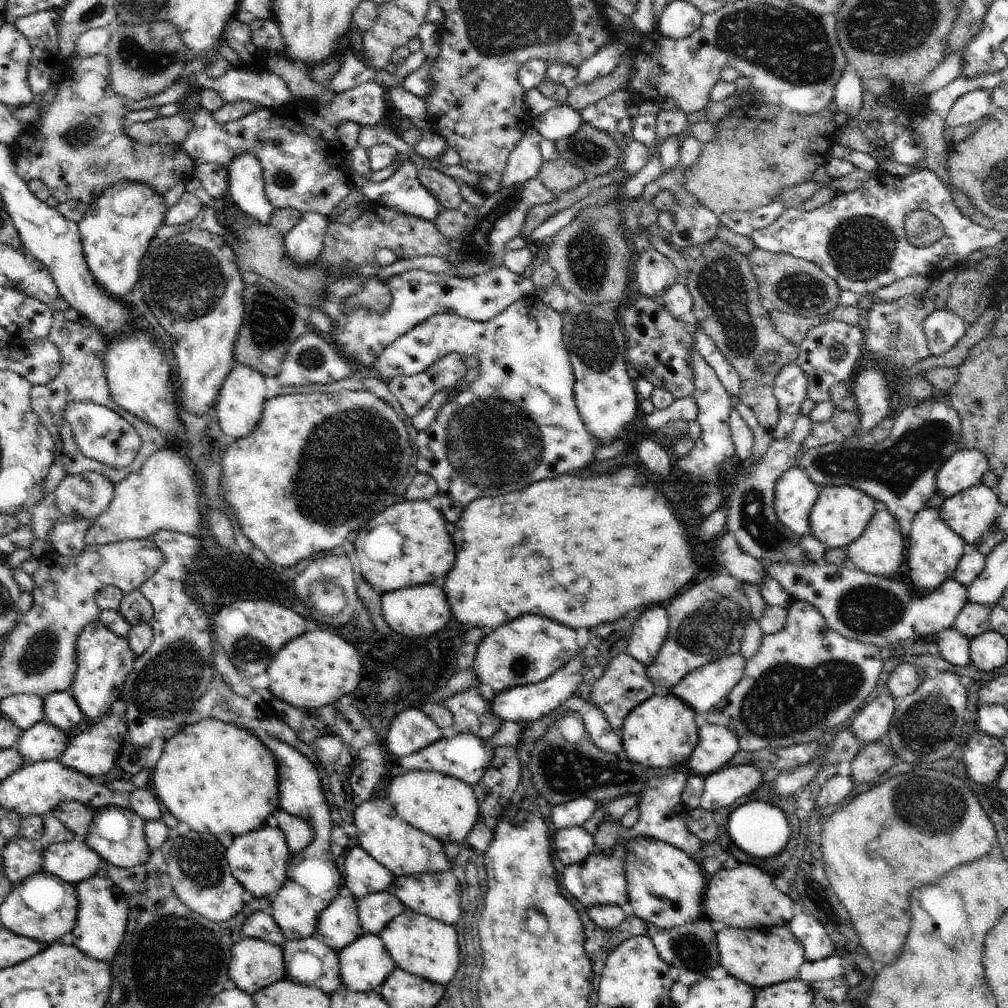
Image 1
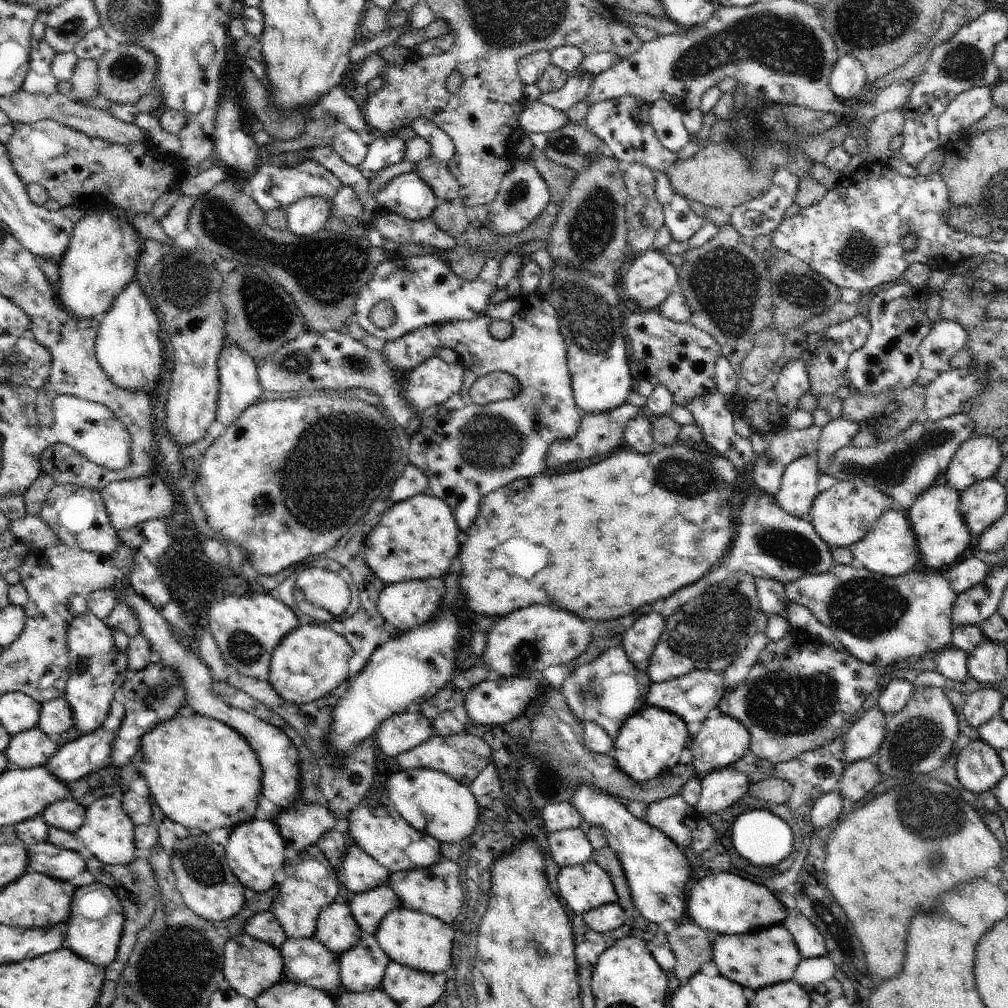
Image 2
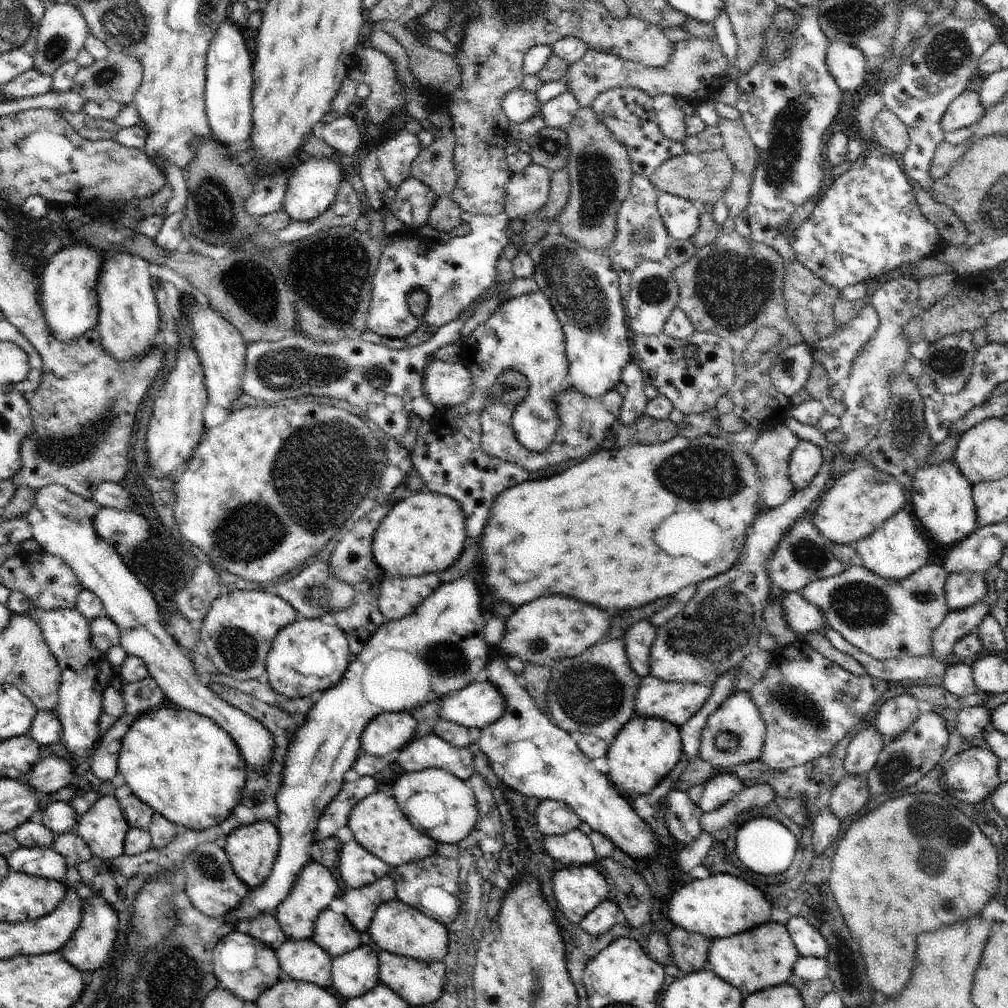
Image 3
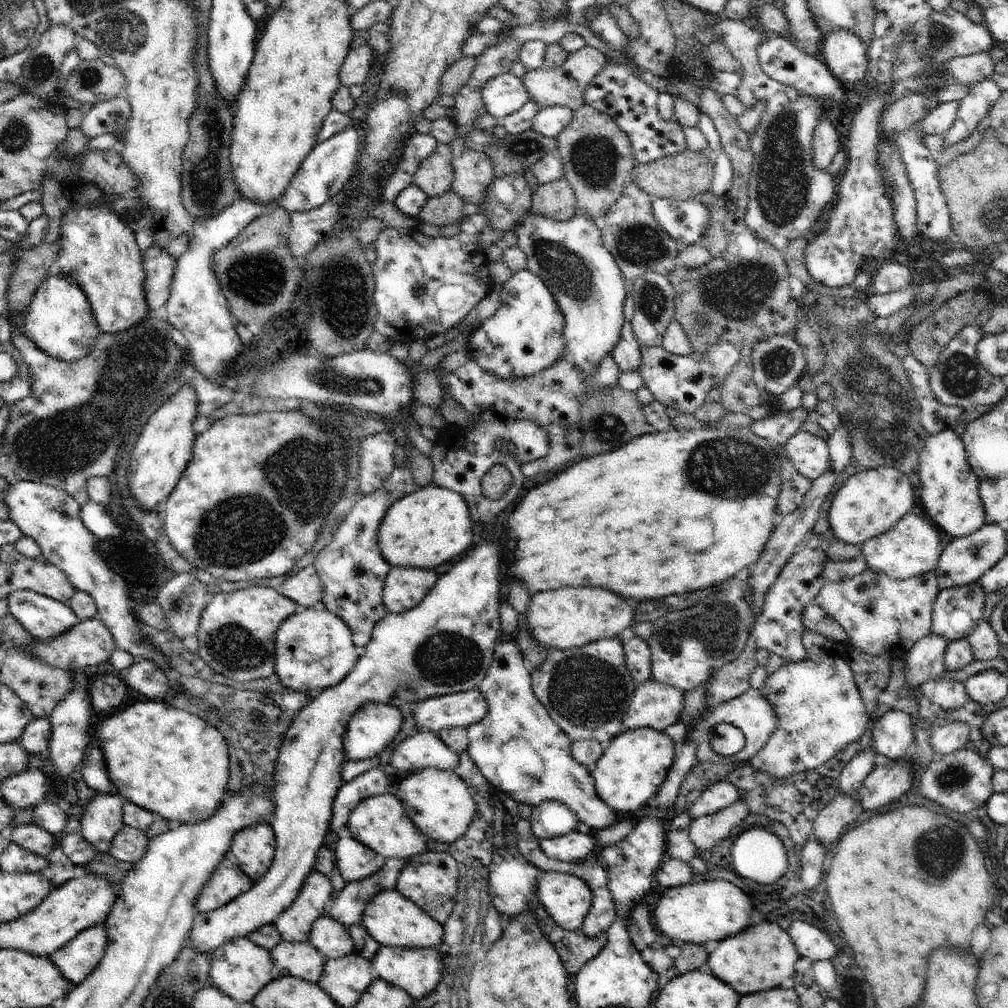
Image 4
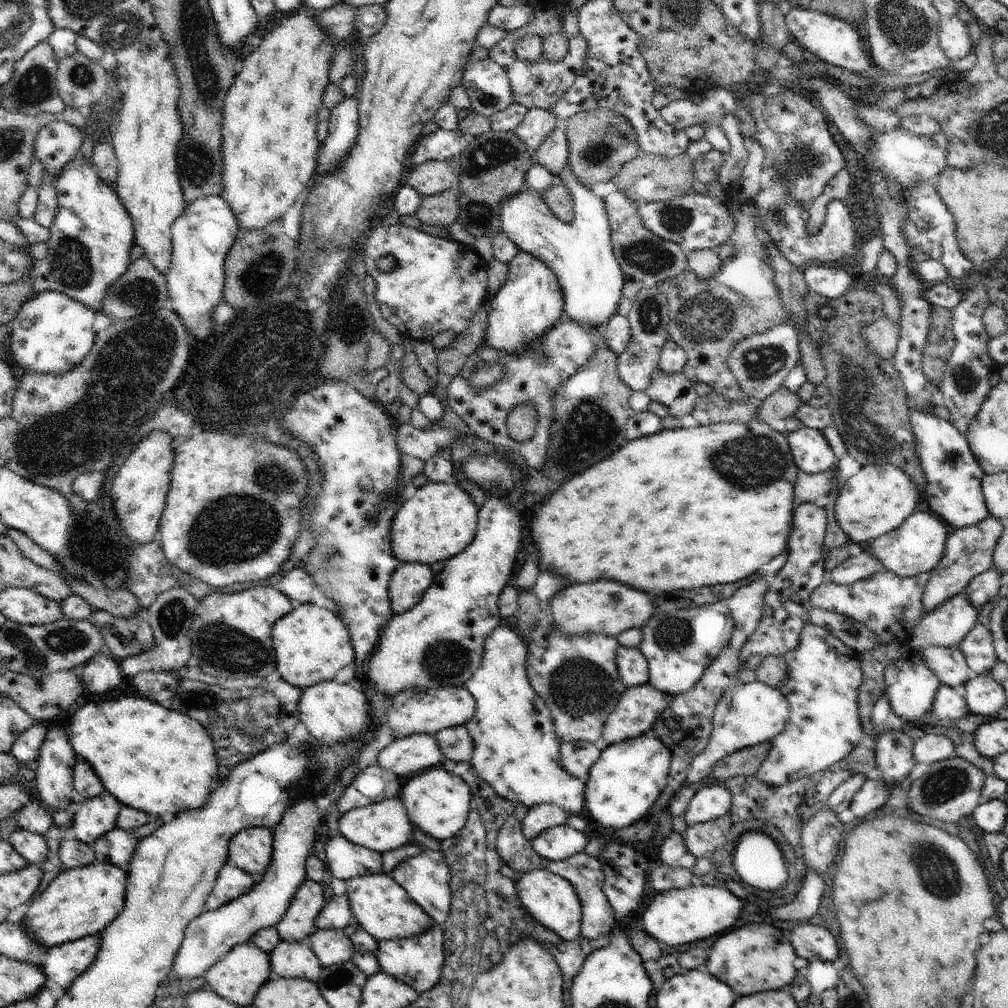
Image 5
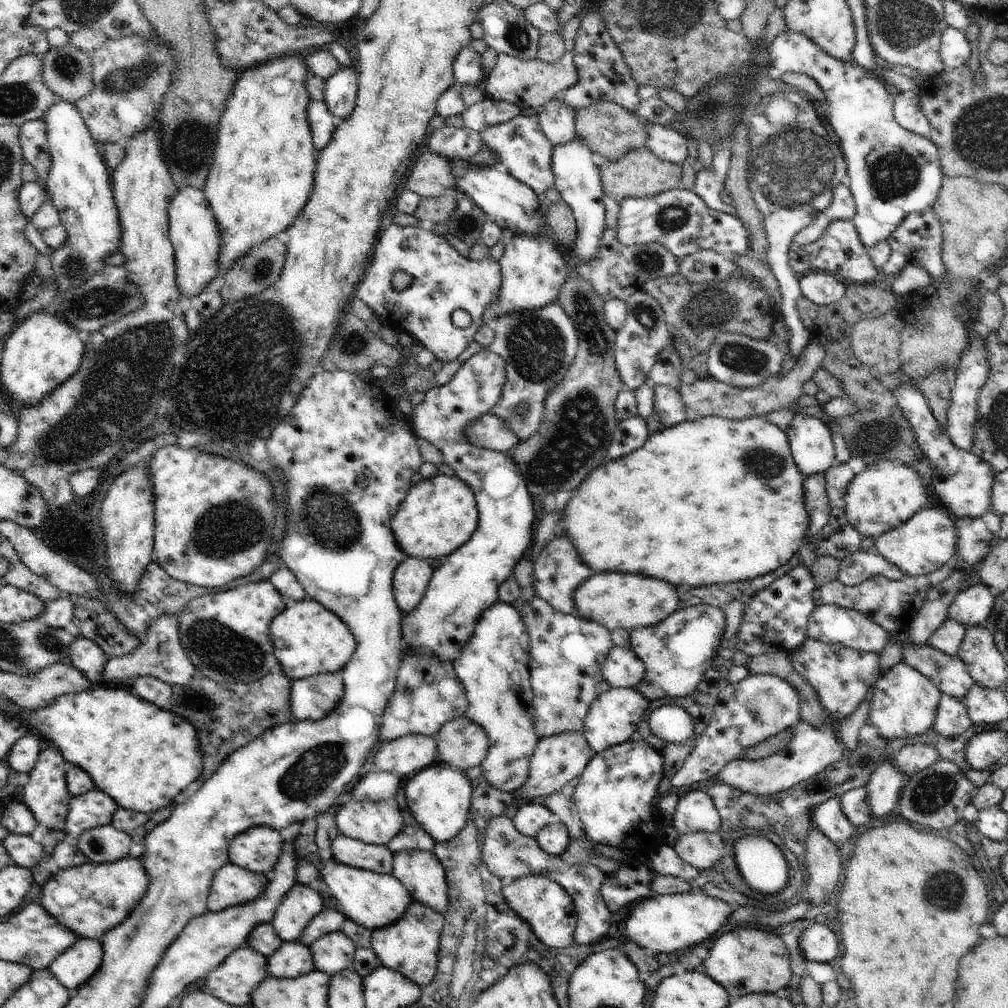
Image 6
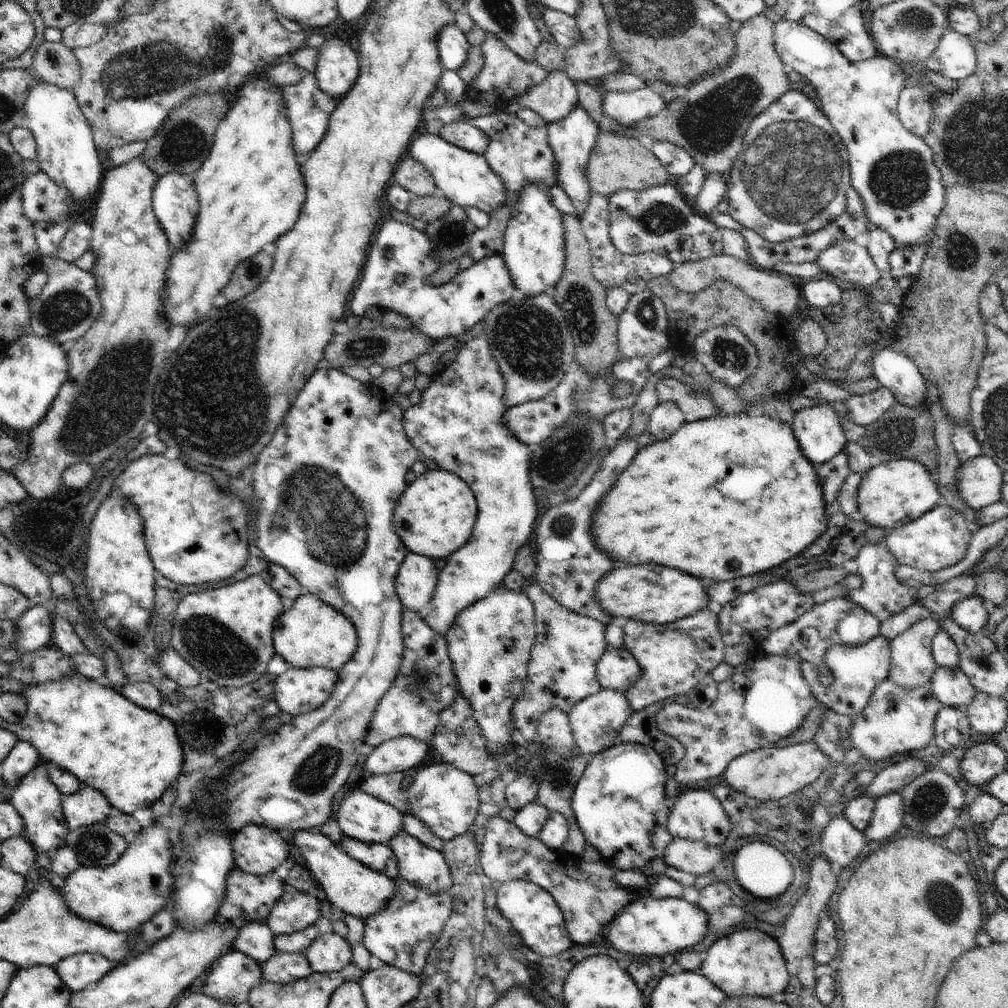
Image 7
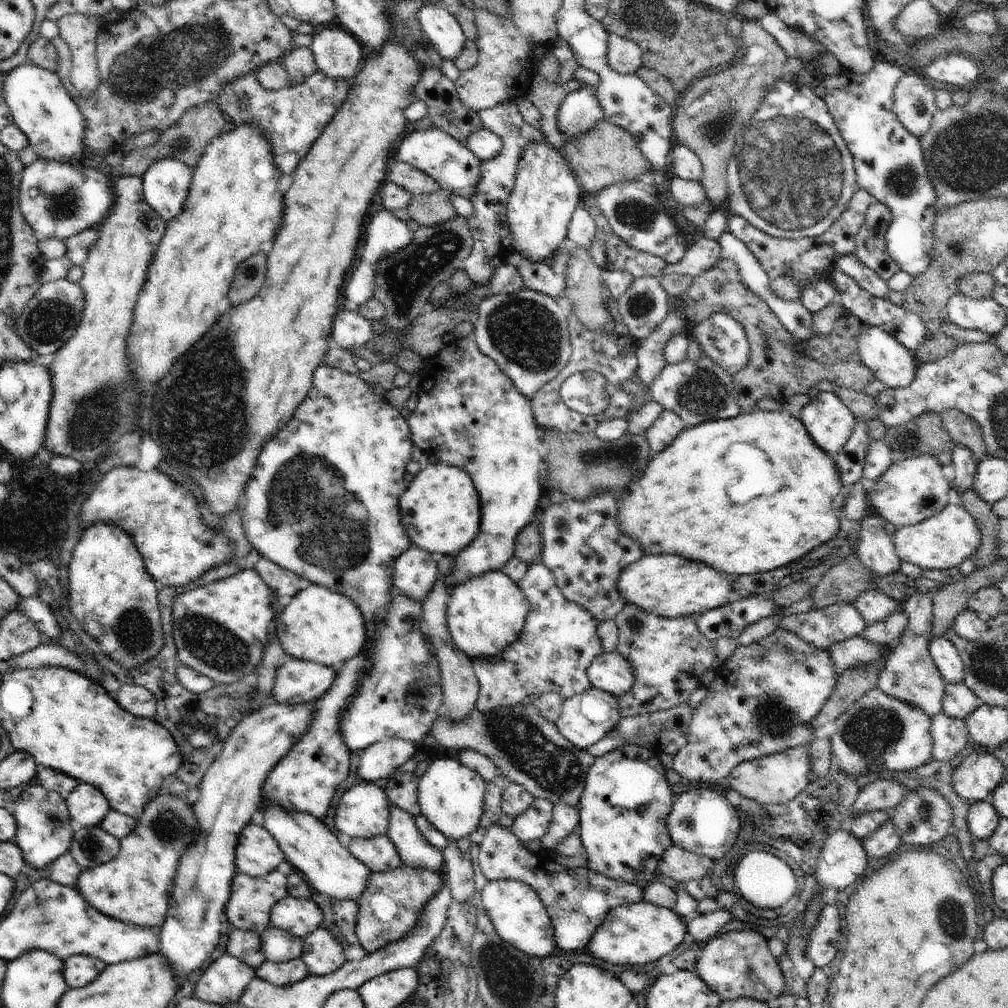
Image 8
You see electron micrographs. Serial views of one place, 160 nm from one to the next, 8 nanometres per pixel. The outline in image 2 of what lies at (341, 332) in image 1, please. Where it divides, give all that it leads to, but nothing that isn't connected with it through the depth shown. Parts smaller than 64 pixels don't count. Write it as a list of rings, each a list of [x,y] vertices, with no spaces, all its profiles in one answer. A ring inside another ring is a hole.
[[[396,253],[384,260],[378,268],[376,268],[374,276],[362,287],[359,292],[359,300],[357,306],[358,323],[369,335],[376,336],[385,341],[391,341],[400,338],[407,332],[416,330],[424,325],[443,323],[448,321],[471,321],[479,319],[488,311],[490,305],[490,298],[496,294],[499,289],[497,280],[499,278],[501,262],[498,260],[489,259],[482,268],[478,276],[472,280],[467,281],[452,272],[450,265],[444,260],[440,260],[436,254],[430,256],[415,256],[405,257]],[[387,300],[391,302],[394,307],[396,319],[387,329],[379,329],[372,321],[370,321],[370,310],[377,302]]]

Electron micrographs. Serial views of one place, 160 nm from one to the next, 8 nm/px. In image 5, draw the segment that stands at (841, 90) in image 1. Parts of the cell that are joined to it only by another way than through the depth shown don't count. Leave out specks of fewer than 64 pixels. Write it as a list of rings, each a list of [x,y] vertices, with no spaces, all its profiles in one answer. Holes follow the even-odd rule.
[[[793,1],[791,2],[792,8],[785,18],[789,32],[801,42],[802,46],[809,48],[812,54],[834,66],[840,66],[840,68],[846,68],[846,70],[859,74],[867,72],[874,66],[868,51],[865,51],[863,47],[863,40],[866,39],[861,31],[843,20],[820,11],[800,8]]]

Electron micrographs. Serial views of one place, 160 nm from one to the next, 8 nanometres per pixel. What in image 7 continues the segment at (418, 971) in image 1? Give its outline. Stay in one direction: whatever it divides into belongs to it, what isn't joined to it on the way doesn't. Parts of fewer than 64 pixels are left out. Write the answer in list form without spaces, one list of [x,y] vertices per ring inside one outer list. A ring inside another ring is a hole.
[[[318,828],[296,831],[292,844],[301,850],[305,860],[304,866],[313,874],[316,885],[325,891],[327,902],[334,904],[347,915],[365,921],[367,918],[381,913],[396,894],[395,879],[381,875],[361,862],[350,858],[337,845],[332,844]]]

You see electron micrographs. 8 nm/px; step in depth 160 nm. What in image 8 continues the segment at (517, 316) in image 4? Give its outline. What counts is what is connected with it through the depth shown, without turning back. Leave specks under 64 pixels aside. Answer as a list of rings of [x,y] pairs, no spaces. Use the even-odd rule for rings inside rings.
[[[546,140],[541,141],[540,143],[532,141],[525,149],[520,158],[519,163],[517,164],[517,175],[515,178],[515,185],[510,193],[510,196],[507,200],[507,220],[508,220],[508,227],[511,229],[511,237],[512,239],[512,246],[513,250],[518,253],[520,256],[523,256],[526,260],[529,260],[533,263],[544,263],[545,261],[549,261],[551,258],[557,255],[560,251],[560,247],[562,243],[568,238],[568,231],[569,231],[569,224],[572,213],[575,211],[575,208],[578,204],[583,204],[584,196],[581,192],[581,188],[577,183],[576,177],[570,170],[570,166],[568,166],[568,162],[566,161],[565,157],[562,157],[559,152],[555,149],[552,149]]]

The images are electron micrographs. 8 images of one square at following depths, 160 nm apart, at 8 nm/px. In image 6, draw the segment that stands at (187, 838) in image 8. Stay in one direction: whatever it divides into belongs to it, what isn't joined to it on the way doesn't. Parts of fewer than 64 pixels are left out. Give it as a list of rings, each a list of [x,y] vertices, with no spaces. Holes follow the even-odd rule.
[[[141,857],[126,858],[102,864],[86,861],[72,868],[54,869],[51,877],[40,888],[39,902],[49,916],[80,939],[100,940],[102,934],[116,928],[116,924],[120,924],[120,920],[132,912],[140,896],[144,896],[148,878],[140,860]]]

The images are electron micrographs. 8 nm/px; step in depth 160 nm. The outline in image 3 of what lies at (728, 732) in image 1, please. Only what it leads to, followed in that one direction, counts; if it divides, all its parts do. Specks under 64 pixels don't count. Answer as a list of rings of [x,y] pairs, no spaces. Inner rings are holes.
[[[748,690],[736,692],[708,718],[702,730],[698,757],[704,760],[704,762],[710,762],[717,771],[731,770],[740,764],[760,759],[765,736],[766,724],[762,722],[762,716],[758,712],[758,706],[752,702],[750,692]],[[720,732],[732,732],[732,734],[736,734],[738,736],[738,746],[734,750],[730,750],[730,752],[728,750],[726,752],[717,751],[716,736]]]

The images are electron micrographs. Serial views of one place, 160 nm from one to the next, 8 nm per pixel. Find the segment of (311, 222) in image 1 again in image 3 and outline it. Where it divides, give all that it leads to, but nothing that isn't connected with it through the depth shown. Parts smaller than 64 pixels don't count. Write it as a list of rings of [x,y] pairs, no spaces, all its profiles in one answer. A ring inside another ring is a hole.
[[[339,153],[333,157],[317,159],[311,156],[305,156],[296,161],[293,167],[292,177],[288,180],[288,190],[282,204],[282,209],[295,222],[310,222],[316,220],[320,214],[324,214],[334,203],[339,193],[340,182],[346,174],[343,165],[339,160]]]

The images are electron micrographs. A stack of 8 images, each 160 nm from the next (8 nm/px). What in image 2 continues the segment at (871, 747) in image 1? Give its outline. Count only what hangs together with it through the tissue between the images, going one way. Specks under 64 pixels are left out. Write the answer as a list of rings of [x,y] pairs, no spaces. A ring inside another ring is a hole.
[[[874,754],[870,758],[849,763],[846,767],[837,787],[846,804],[858,802],[881,781],[877,758],[878,754]]]

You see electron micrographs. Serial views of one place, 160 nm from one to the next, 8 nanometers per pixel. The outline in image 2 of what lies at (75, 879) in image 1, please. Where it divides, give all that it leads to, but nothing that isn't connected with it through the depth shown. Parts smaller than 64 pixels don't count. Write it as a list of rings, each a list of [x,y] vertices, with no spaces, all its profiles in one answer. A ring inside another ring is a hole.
[[[46,840],[29,847],[27,872],[39,872],[56,880],[70,882],[87,870],[87,857]]]

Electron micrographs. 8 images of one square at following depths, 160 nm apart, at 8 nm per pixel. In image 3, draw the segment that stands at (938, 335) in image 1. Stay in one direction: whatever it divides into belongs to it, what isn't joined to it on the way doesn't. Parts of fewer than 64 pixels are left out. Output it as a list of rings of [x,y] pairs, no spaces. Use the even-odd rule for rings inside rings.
[[[960,331],[956,334],[950,334],[938,342],[913,344],[910,353],[921,361],[924,373],[932,378],[932,382],[936,384],[936,390],[940,394],[956,396],[966,388],[966,382],[974,370],[977,351],[972,341],[973,336],[970,332]]]

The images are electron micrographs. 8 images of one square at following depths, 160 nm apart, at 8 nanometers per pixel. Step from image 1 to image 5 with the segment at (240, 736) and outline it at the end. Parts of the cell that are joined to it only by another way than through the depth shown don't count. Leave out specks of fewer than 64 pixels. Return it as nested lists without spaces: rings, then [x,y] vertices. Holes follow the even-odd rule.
[[[114,694],[107,696],[105,700],[89,701],[79,710],[76,710],[73,715],[65,715],[63,720],[66,724],[66,726],[64,726],[65,731],[67,732],[74,752],[77,755],[80,754],[82,759],[86,759],[89,762],[90,766],[94,768],[96,774],[100,777],[106,790],[108,790],[112,796],[115,796],[122,806],[126,805],[144,811],[151,817],[159,817],[167,814],[176,816],[181,812],[202,809],[207,803],[210,786],[212,786],[212,782],[216,782],[216,777],[219,773],[219,764],[214,748],[214,741],[210,733],[191,716],[186,716],[183,712],[170,708],[168,704],[155,703],[142,696],[126,697],[121,694]]]

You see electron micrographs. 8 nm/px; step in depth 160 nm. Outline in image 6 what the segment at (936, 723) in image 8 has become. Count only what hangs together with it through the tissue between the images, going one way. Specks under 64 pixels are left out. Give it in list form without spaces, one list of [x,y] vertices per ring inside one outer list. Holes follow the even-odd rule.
[[[942,693],[931,728],[946,738],[958,738],[973,722],[959,698]]]

